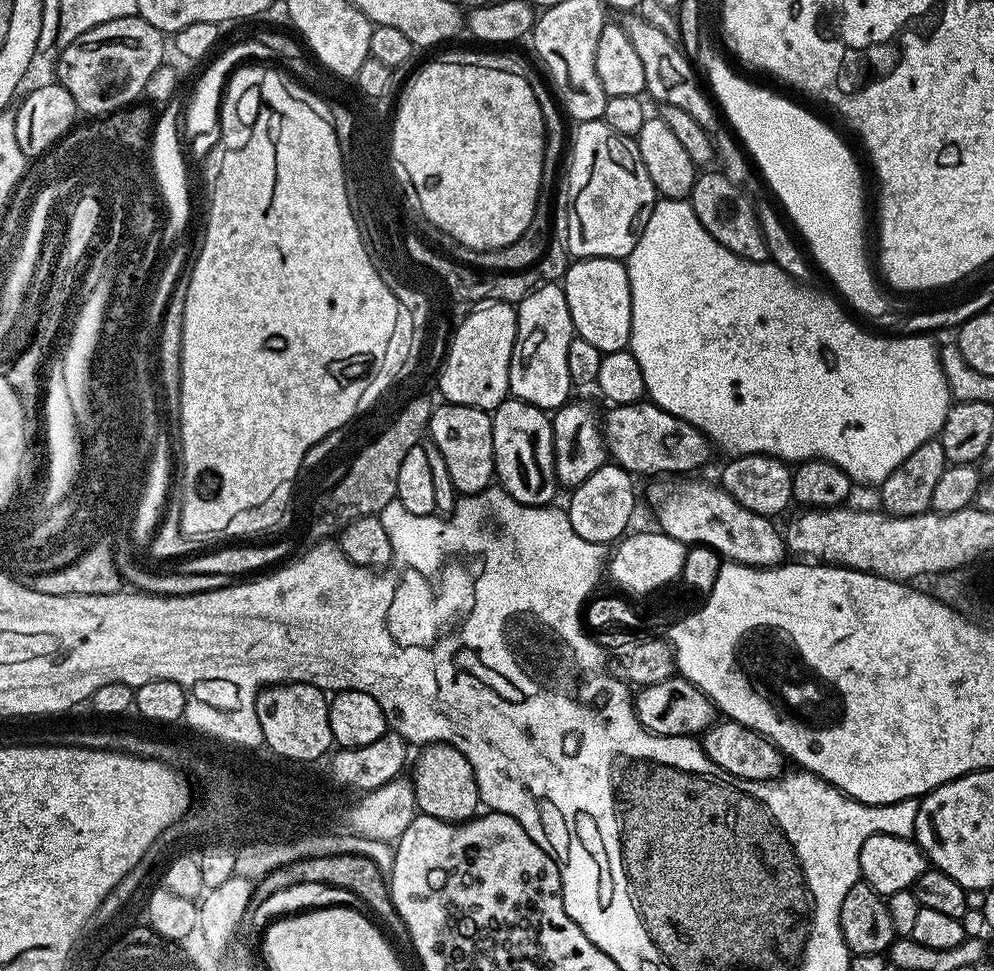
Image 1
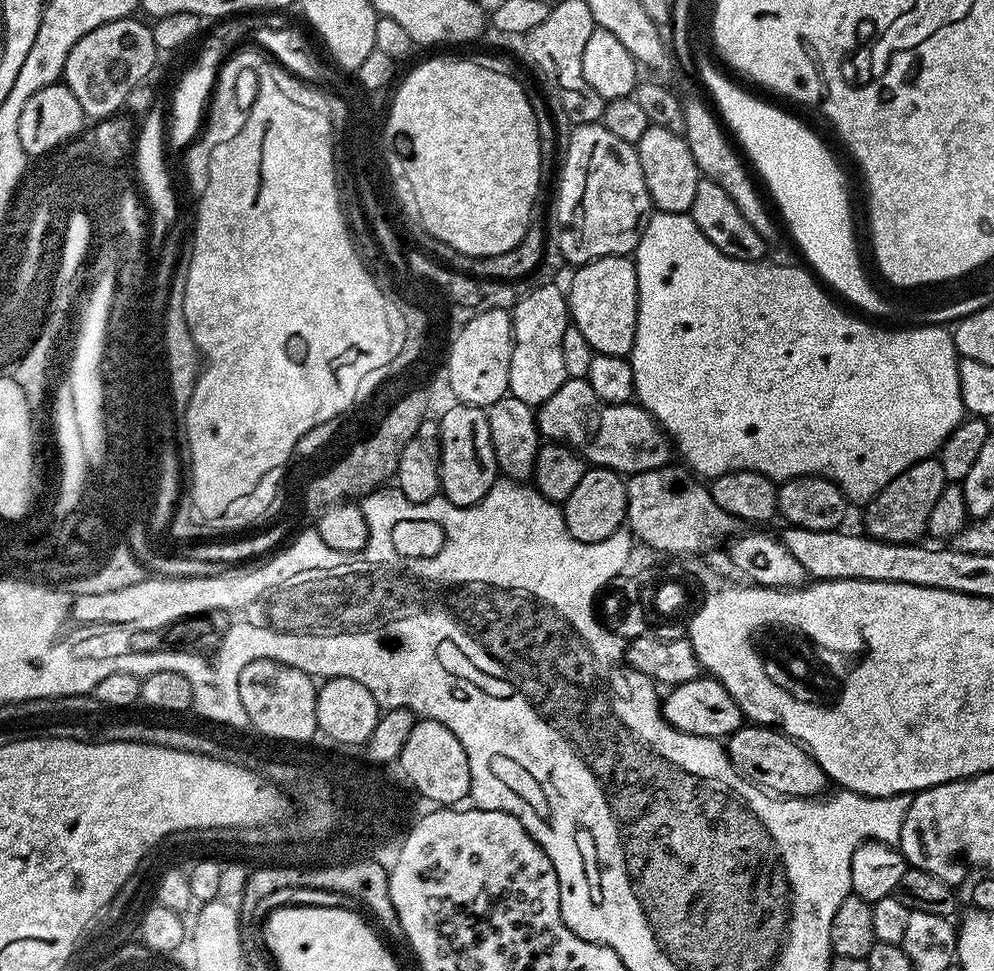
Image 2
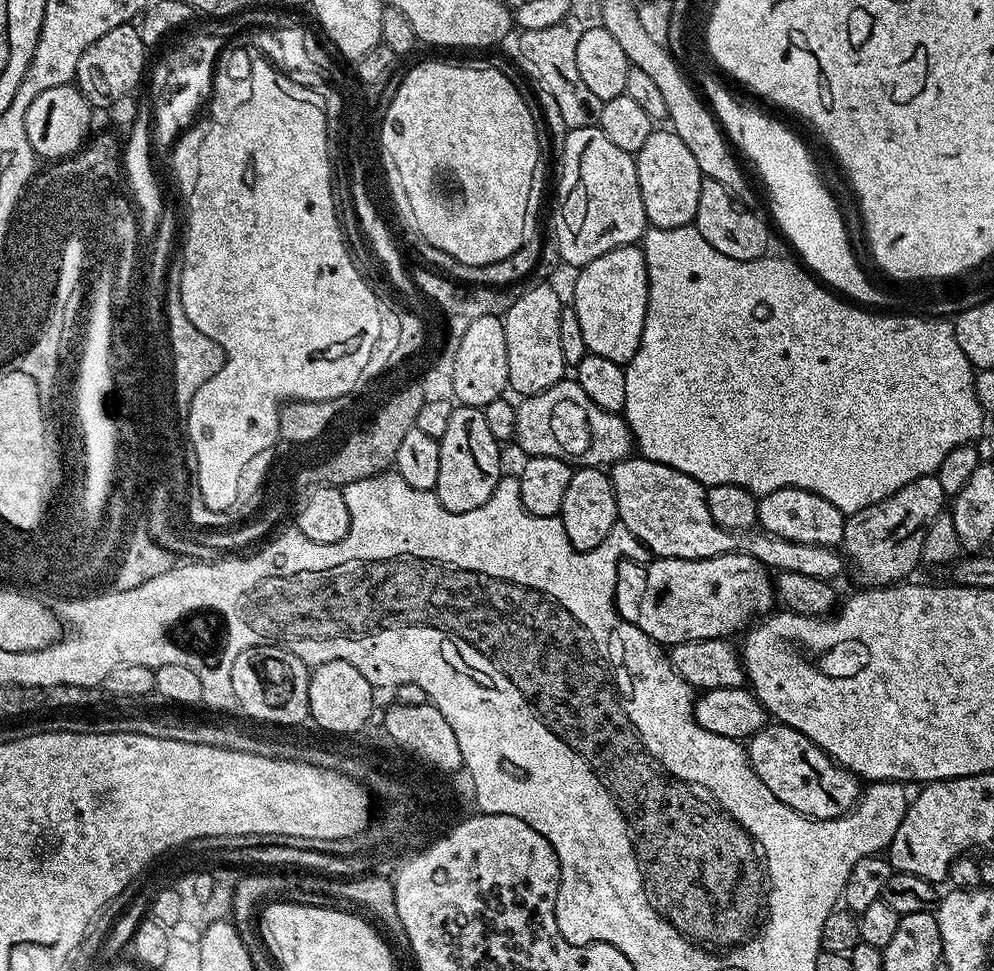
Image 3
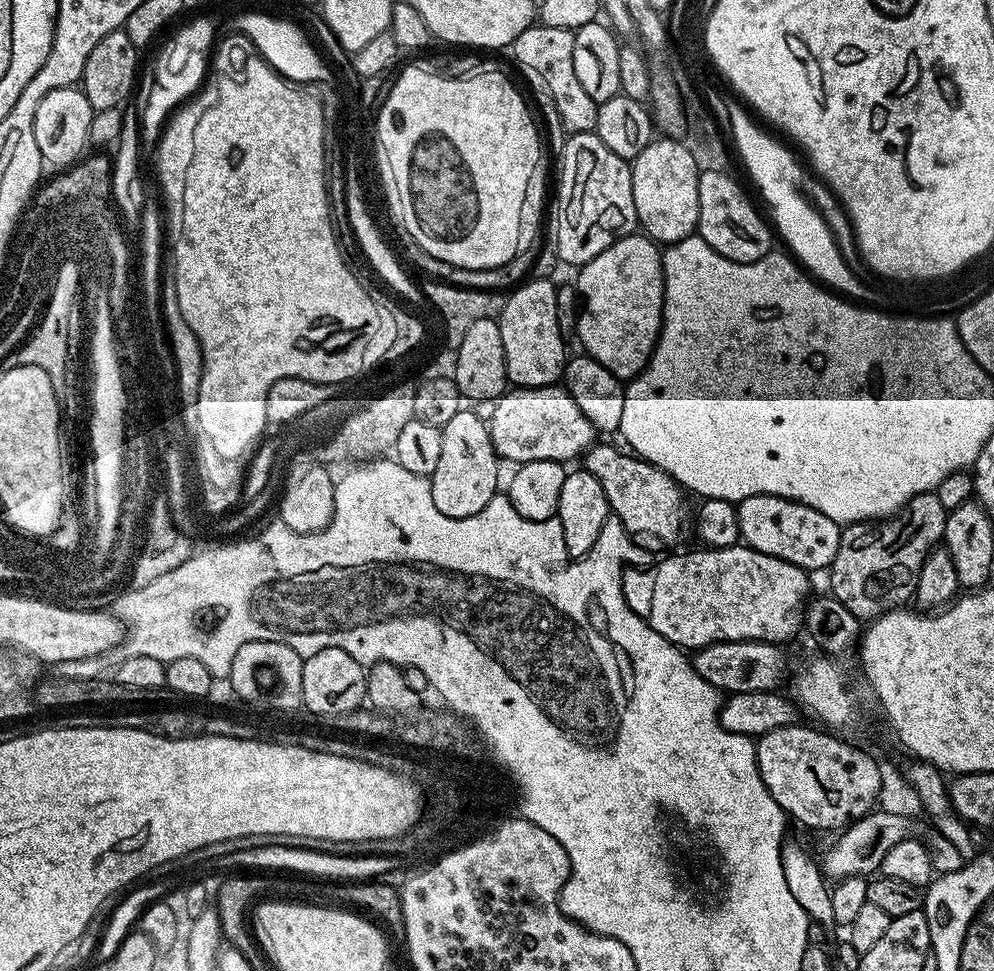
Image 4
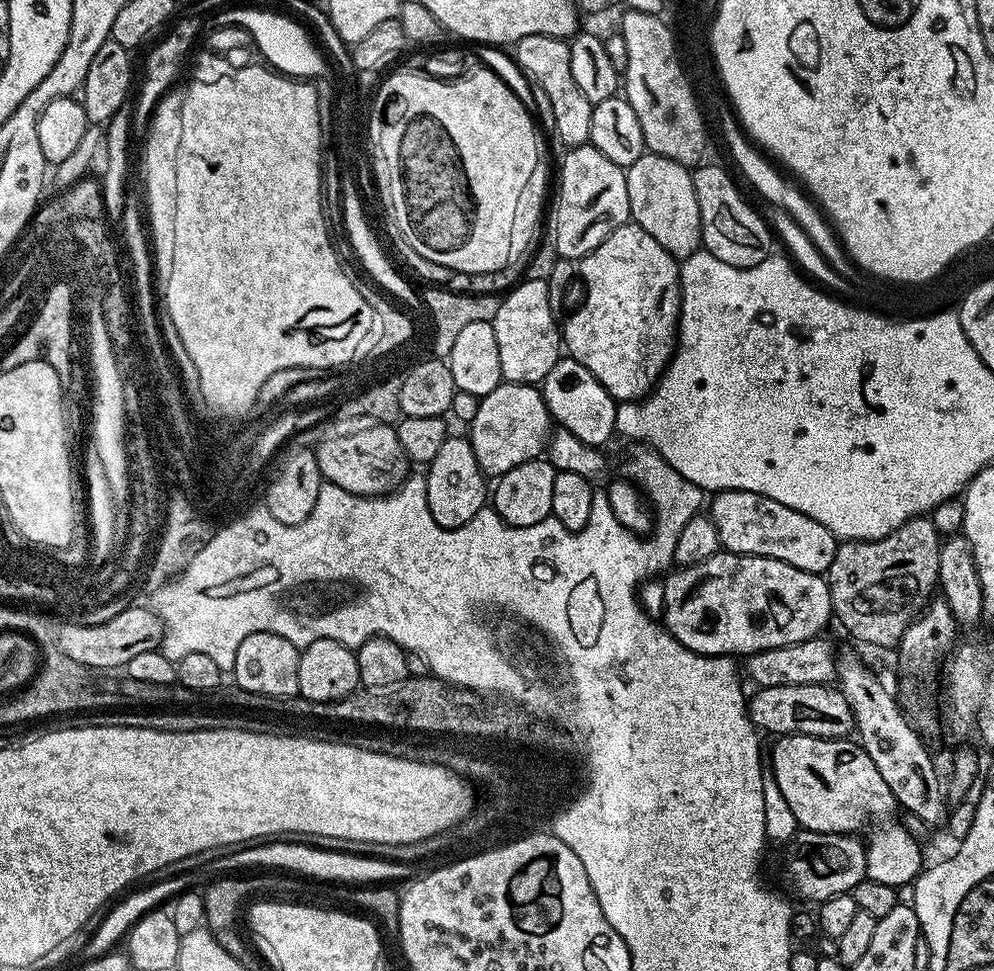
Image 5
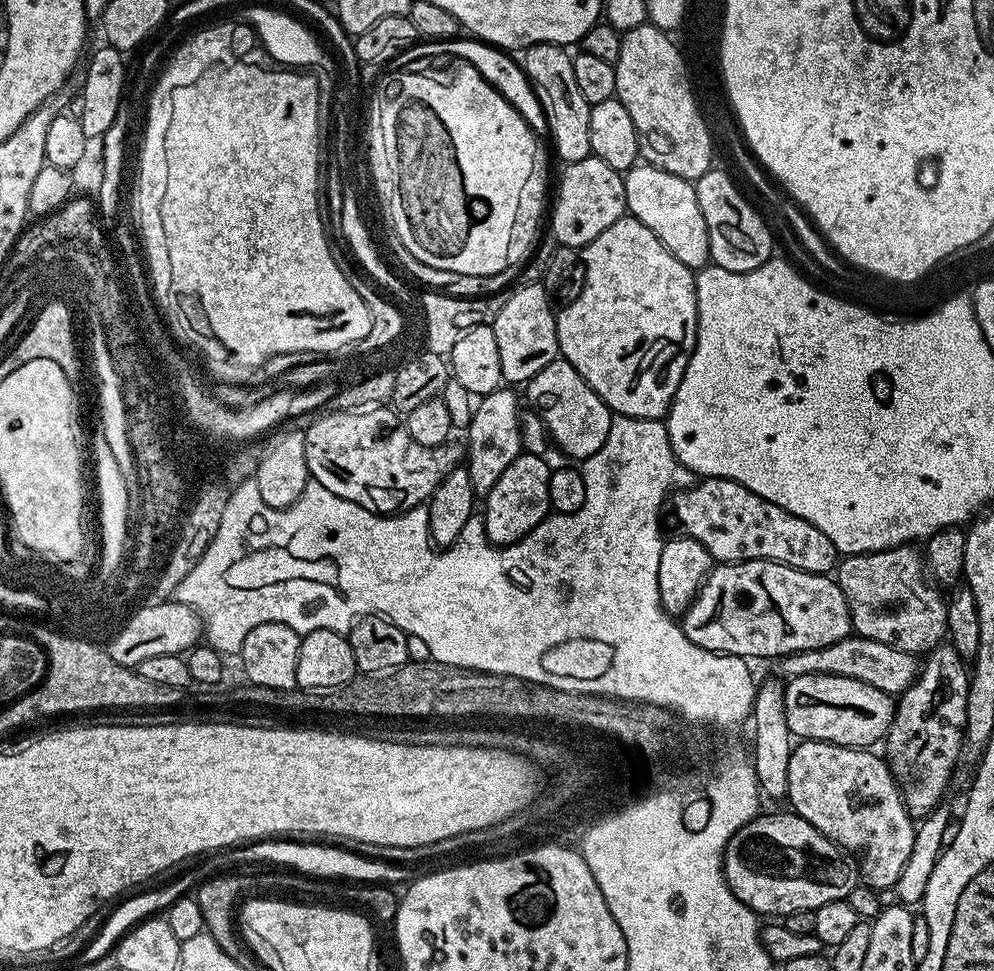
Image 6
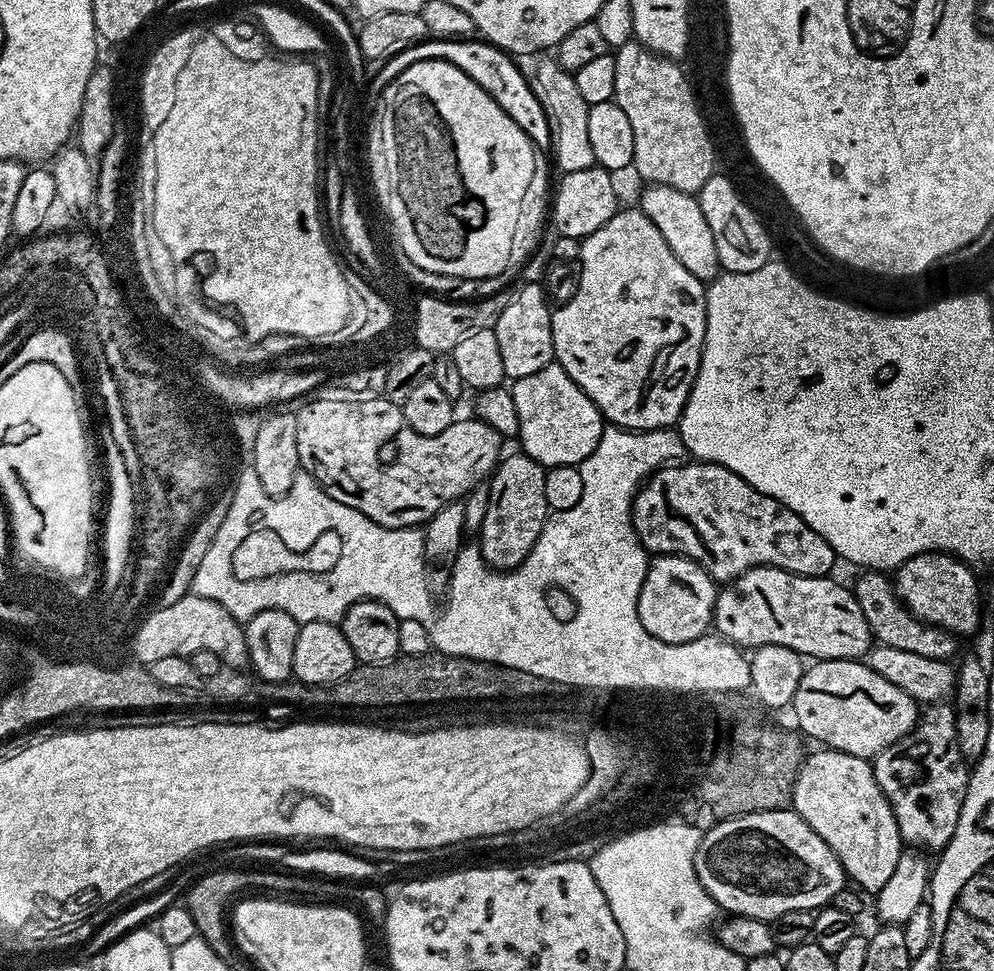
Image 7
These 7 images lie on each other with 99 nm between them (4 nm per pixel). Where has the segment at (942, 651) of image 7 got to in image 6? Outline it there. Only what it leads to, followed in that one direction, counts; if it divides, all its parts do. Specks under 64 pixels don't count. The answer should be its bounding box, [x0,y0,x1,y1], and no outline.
[834,546,948,654]

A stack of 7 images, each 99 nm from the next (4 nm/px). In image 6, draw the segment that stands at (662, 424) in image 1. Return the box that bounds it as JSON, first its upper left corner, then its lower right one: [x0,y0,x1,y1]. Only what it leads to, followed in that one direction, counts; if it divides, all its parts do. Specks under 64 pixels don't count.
[466,386,522,498]

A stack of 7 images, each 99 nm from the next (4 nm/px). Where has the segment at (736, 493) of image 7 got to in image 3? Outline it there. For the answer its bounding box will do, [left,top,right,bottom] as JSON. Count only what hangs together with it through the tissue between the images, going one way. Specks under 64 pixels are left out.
[758,488,845,548]

